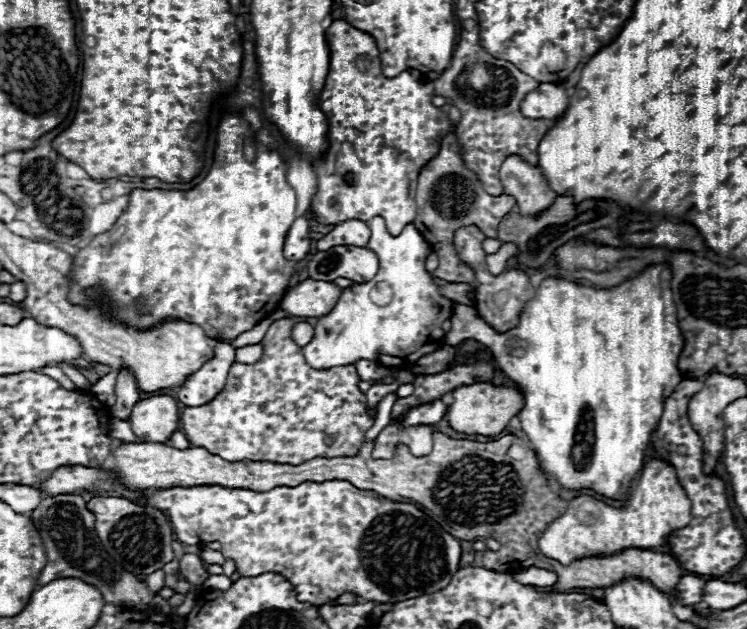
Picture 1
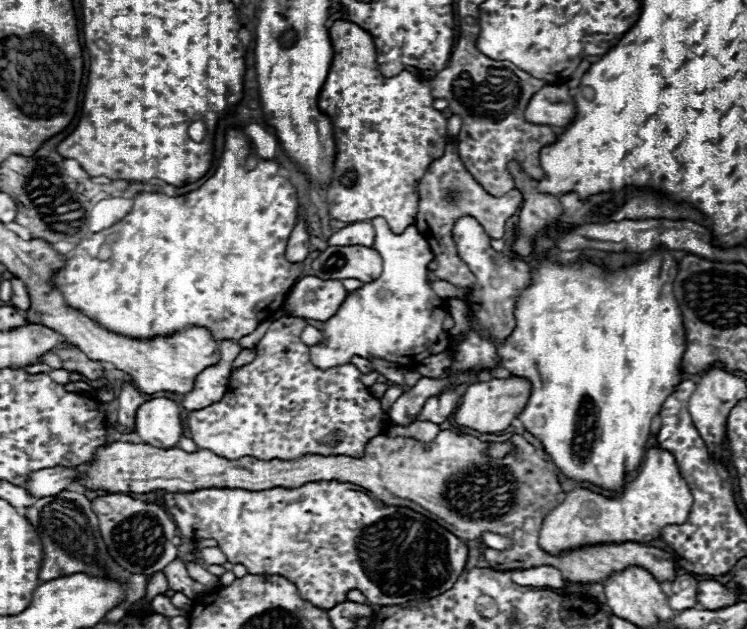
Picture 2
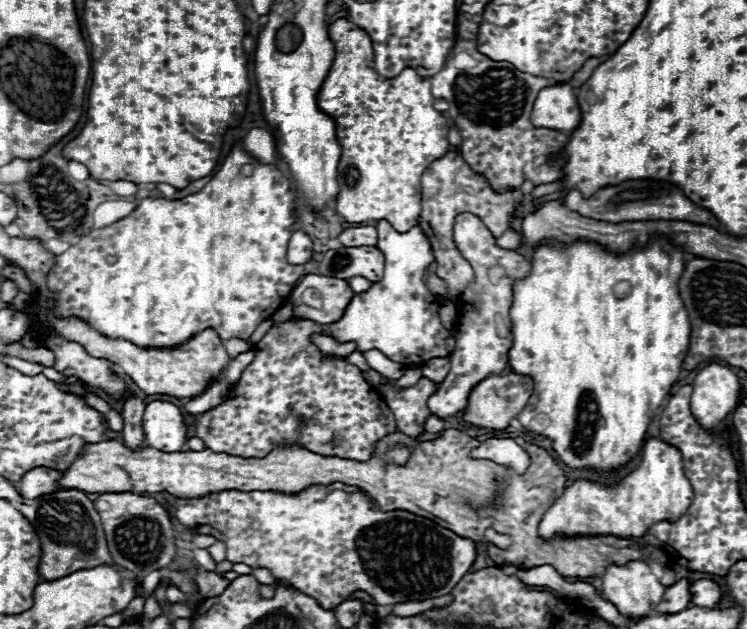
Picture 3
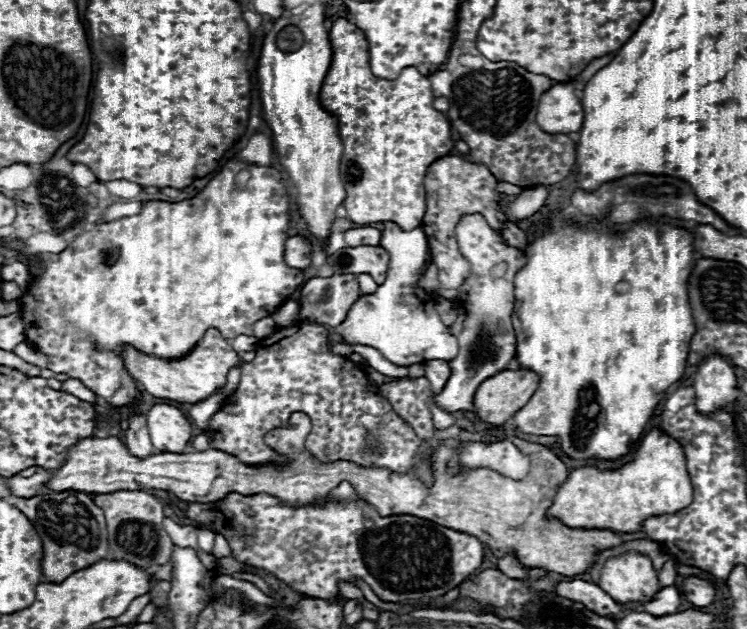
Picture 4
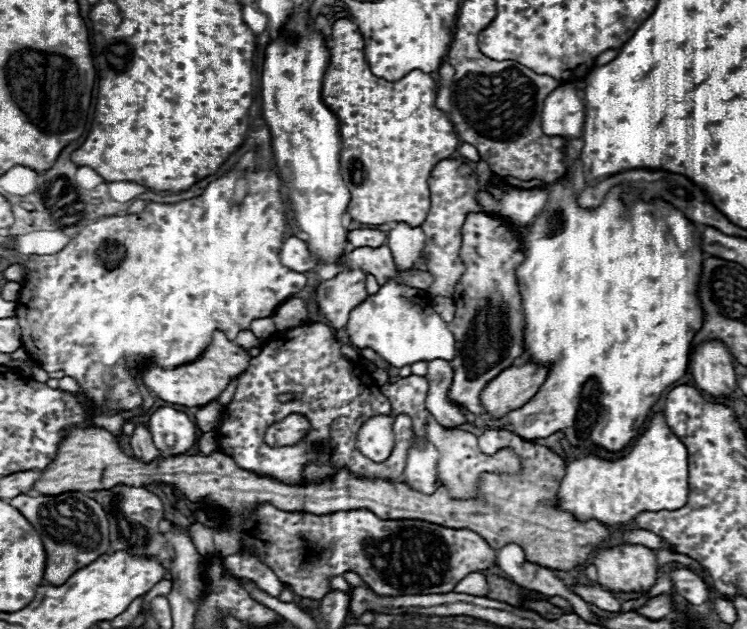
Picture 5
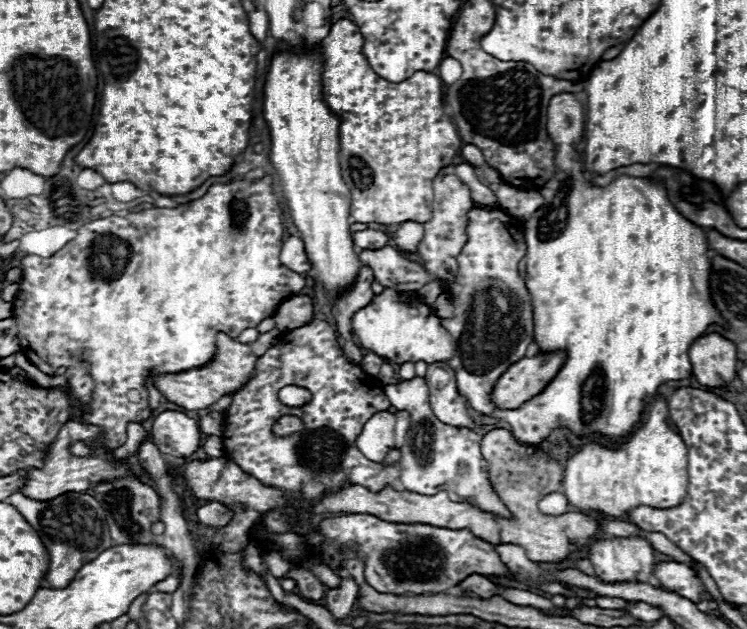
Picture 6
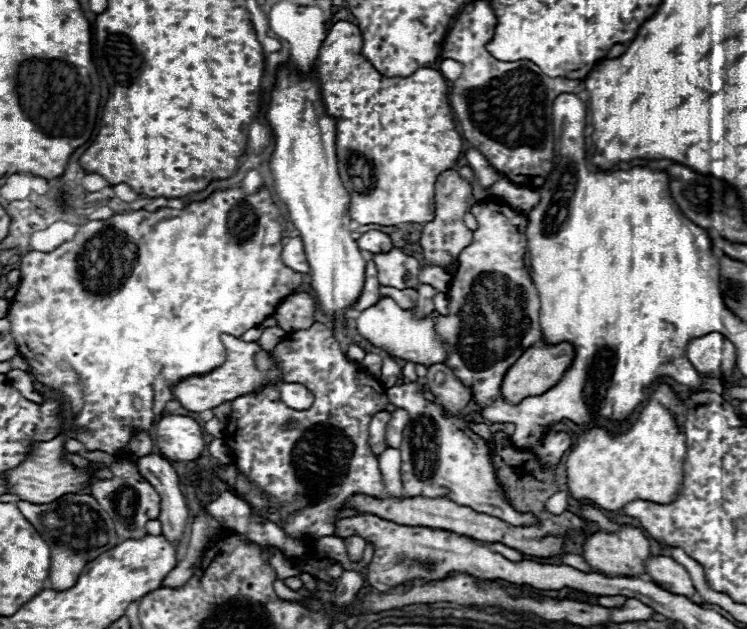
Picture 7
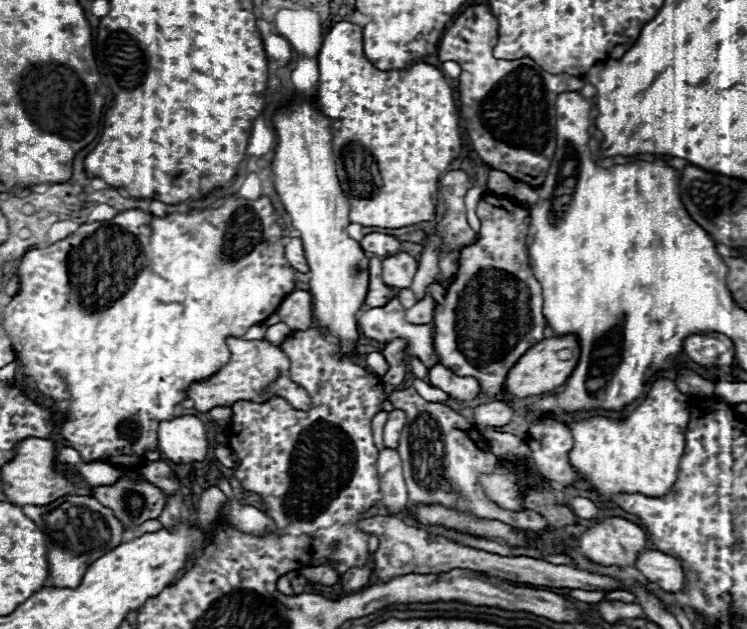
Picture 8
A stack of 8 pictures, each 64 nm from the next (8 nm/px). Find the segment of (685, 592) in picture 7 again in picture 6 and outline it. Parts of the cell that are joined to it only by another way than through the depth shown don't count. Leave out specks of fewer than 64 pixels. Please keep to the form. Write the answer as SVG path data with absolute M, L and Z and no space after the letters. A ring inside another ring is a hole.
M660 562L654 566L654 578L670 592L676 592L678 596L684 596L698 604L702 600L704 586L700 578L696 578L694 570L686 564L678 562Z

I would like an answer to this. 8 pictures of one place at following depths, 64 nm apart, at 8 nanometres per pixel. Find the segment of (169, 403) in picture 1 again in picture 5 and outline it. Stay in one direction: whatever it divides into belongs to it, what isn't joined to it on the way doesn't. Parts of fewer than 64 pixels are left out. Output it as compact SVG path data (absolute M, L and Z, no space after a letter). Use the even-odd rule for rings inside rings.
M170 406L158 408L150 420L148 430L152 434L154 446L164 456L176 456L188 452L196 444L196 424L184 414Z

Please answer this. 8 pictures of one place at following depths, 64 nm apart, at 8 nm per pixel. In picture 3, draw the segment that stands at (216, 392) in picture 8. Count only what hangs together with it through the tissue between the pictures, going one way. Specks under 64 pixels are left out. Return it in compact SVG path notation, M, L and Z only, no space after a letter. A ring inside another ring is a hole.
M50 310L46 312L46 320L66 338L84 346L84 350L94 358L106 358L116 362L144 394L170 394L176 398L192 398L204 390L212 376L218 376L224 366L228 366L228 354L222 346L222 340L212 328L198 332L188 342L174 346L174 348L140 348L126 340L110 340L96 332L88 322L70 316L70 318L56 318Z

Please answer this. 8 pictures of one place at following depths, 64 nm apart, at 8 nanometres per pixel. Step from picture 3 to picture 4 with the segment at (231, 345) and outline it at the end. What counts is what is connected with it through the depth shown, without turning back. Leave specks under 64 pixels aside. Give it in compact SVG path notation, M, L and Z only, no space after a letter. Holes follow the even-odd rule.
M240 334L240 336L236 336L234 340L230 340L230 344L232 344L232 348L234 348L236 352L250 352L250 350L256 350L258 340L256 340L254 336L244 336L244 334Z

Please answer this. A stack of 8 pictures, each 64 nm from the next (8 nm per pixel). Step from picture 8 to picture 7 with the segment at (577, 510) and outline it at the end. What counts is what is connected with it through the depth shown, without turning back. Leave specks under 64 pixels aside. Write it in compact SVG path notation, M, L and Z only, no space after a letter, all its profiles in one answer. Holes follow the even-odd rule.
M582 504L580 506L580 510L582 510L582 518L586 518L586 520L590 520L590 522L596 522L602 530L608 530L608 532L616 532L618 528L620 528L620 524L618 522L612 522L612 520L608 520L598 508L592 508L592 506L586 506L586 504Z

